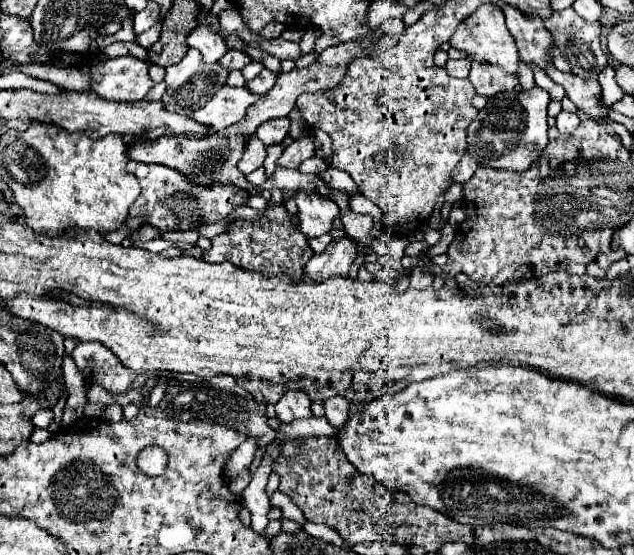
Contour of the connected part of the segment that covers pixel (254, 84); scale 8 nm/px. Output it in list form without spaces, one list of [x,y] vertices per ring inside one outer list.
[[[263,69],[255,79],[247,81],[247,83],[245,83],[245,87],[247,87],[251,93],[263,95],[263,93],[267,93],[267,91],[275,85],[275,79],[277,79],[277,75],[275,75],[275,73],[271,73],[269,69]]]

